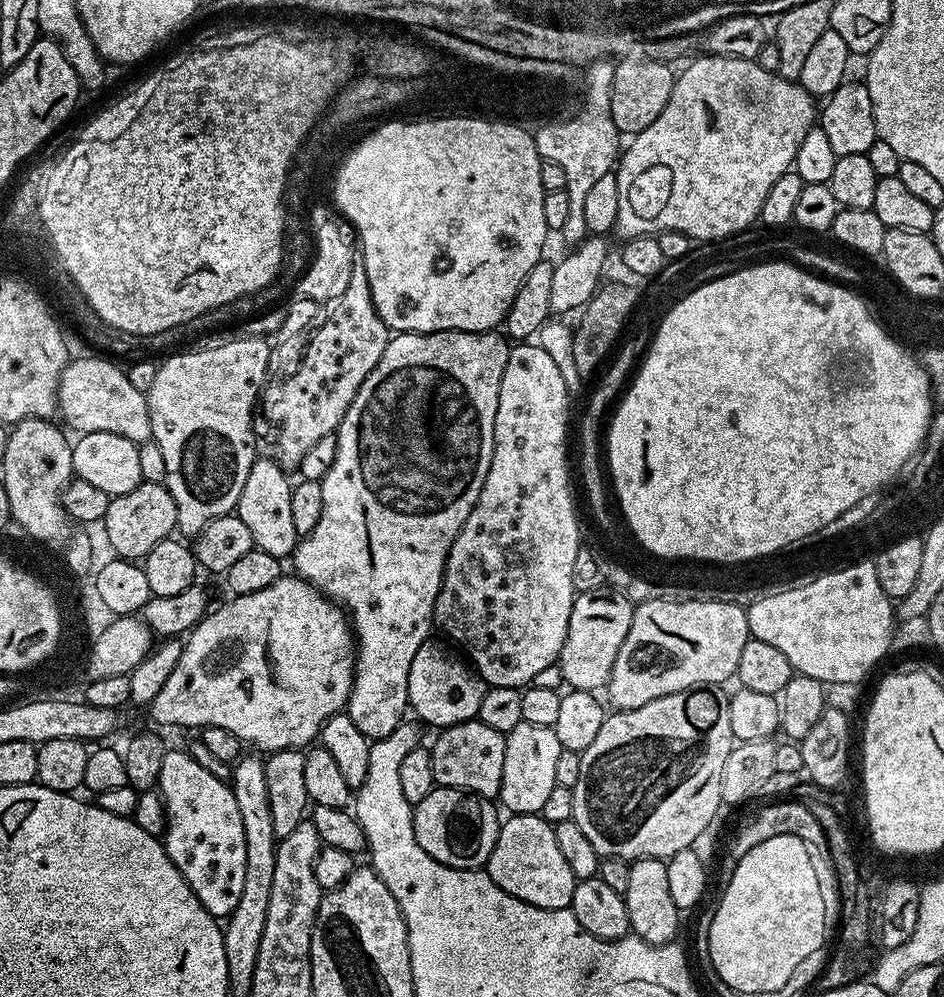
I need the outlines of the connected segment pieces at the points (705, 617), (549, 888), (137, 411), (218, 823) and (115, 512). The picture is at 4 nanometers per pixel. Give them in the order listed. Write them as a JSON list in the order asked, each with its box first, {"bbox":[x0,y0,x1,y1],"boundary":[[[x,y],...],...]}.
[{"bbox":[606,600,748,710],"boundary":[[[650,600],[637,603],[632,609],[630,630],[618,658],[614,658],[612,673],[606,685],[606,693],[612,699],[612,708],[623,710],[646,706],[654,698],[666,694],[686,692],[701,686],[720,686],[723,680],[732,680],[738,670],[738,658],[742,658],[742,646],[746,646],[748,613],[739,604],[718,600]]]},{"bbox":[486,814,576,910],"boundary":[[[512,814],[501,823],[498,842],[494,842],[486,871],[499,888],[506,890],[506,894],[530,906],[550,910],[572,907],[576,875],[574,870],[570,870],[562,849],[558,847],[555,827],[539,814]]]},{"bbox":[56,355,152,446],"boundary":[[[103,355],[100,356],[69,359],[64,368],[64,375],[60,378],[60,388],[56,391],[59,415],[61,417],[64,415],[63,423],[69,429],[72,427],[76,434],[85,432],[122,434],[139,446],[145,440],[152,439],[147,395],[134,387],[123,367],[120,369],[118,365],[111,364],[116,362]]]},{"bbox":[158,750,246,918],"boundary":[[[168,750],[162,758],[158,791],[164,799],[164,812],[168,815],[168,828],[163,834],[162,843],[170,862],[178,866],[182,878],[186,878],[190,890],[194,890],[198,902],[206,906],[208,913],[217,918],[227,918],[234,906],[238,906],[246,879],[246,837],[242,831],[242,814],[231,787],[210,774],[205,767],[198,766],[187,751]]]},{"bbox":[102,482,178,561],"boundary":[[[142,482],[130,490],[130,494],[118,494],[109,499],[102,521],[104,536],[112,547],[111,555],[122,560],[143,561],[144,557],[158,546],[158,542],[169,539],[177,531],[178,506],[170,494],[167,484]]]}]

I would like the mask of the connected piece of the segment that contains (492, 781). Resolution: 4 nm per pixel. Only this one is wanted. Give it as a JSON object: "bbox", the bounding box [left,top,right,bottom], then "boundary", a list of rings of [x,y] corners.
{"bbox":[430,718,504,798],"boundary":[[[479,718],[467,720],[461,724],[452,724],[439,733],[433,744],[430,744],[434,762],[434,778],[442,788],[461,788],[464,792],[473,792],[476,796],[496,798],[502,786],[502,762],[504,761],[504,736],[498,730],[490,730]]]}

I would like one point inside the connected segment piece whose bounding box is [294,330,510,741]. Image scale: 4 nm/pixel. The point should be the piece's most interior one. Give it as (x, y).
(416, 445)

